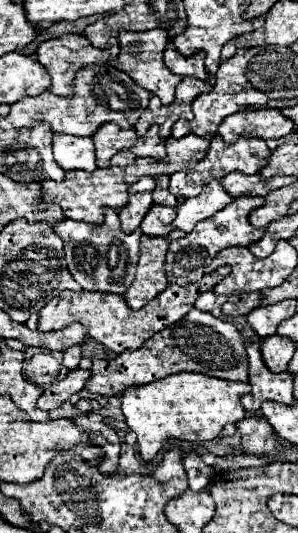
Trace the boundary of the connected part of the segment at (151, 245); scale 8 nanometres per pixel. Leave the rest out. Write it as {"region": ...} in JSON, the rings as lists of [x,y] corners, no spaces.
{"region":[[[140,237],[140,261],[136,281],[124,293],[124,299],[132,309],[144,307],[168,285],[164,275],[168,243],[170,241],[166,237]]]}

